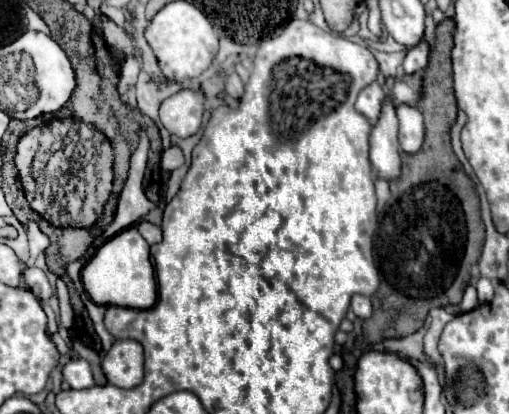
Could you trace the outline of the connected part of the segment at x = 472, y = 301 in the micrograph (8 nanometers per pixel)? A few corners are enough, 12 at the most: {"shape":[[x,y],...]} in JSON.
{"shape":[[470,284],[460,302],[462,312],[478,306],[476,288]]}

